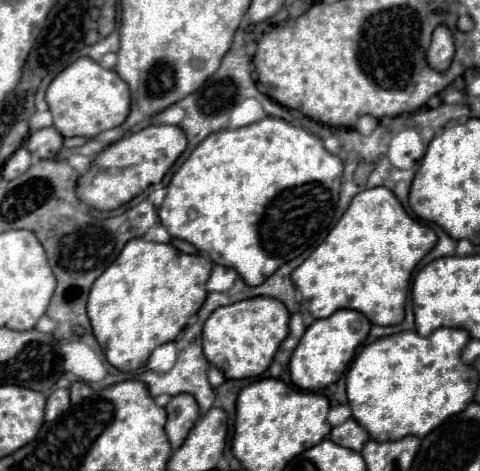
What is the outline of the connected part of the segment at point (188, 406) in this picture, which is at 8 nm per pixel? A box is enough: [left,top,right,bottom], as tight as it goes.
[165,393,199,451]

